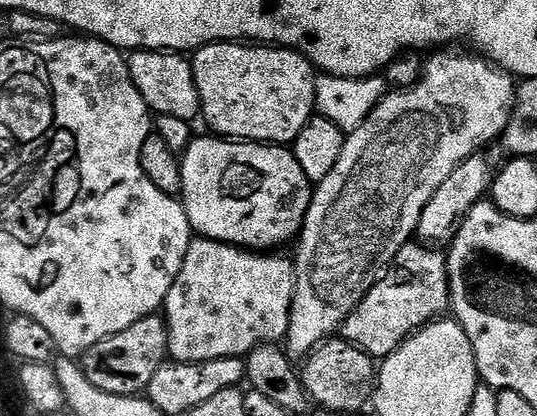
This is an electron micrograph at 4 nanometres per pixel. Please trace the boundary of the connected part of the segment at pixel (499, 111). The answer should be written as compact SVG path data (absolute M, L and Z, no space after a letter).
M442 47L437 51L431 52L429 54L431 57L427 56L425 58L422 66L422 80L417 85L413 86L409 91L387 92L381 103L368 115L366 122L346 137L344 147L340 151L340 159L336 159L332 171L328 171L328 175L323 181L317 182L310 199L310 206L306 212L306 221L302 224L300 240L297 242L297 245L299 244L298 257L295 256L293 258L294 298L292 299L292 311L288 319L288 331L284 338L285 352L291 358L305 358L316 346L321 345L323 341L335 336L341 330L342 324L346 321L350 312L361 303L364 295L370 290L372 278L375 276L375 274L373 275L374 269L379 268L378 270L381 270L383 267L389 266L393 262L395 255L400 251L400 247L411 244L412 238L418 230L420 215L424 211L428 199L432 199L432 195L436 195L436 187L440 187L440 183L444 183L444 179L448 179L448 175L452 175L452 171L464 159L475 156L481 150L478 148L485 141L490 141L497 133L499 136L503 132L508 120L508 114L515 104L513 101L516 101L515 78L502 69L501 66L479 55L477 52L461 53L458 49L461 48Z

